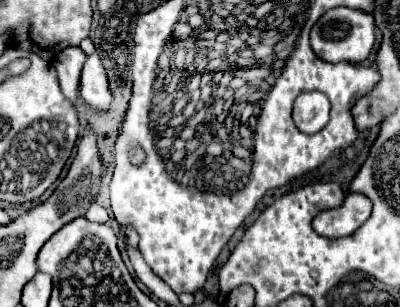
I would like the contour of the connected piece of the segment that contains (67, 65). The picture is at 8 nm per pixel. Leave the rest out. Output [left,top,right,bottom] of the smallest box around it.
[54,48,86,104]

